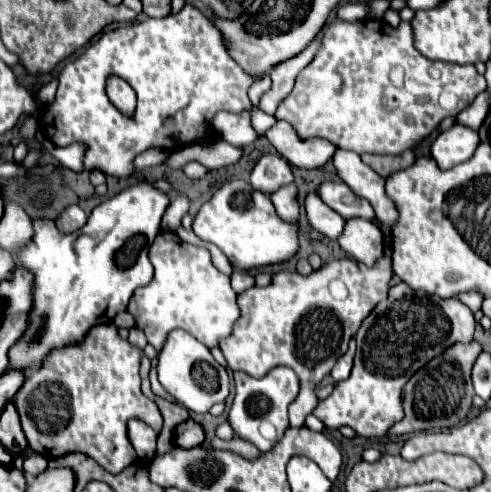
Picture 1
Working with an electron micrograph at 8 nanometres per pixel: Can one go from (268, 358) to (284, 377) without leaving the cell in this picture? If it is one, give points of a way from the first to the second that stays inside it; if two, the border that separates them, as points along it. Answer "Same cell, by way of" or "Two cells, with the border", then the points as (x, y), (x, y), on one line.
Two cells, with the border (233, 371), (244, 371), (250, 374), (250, 376), (261, 378), (276, 366), (287, 366), (288, 368), (292, 368), (292, 370), (296, 372), (300, 384)

